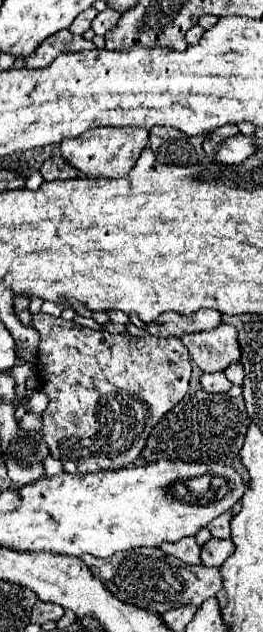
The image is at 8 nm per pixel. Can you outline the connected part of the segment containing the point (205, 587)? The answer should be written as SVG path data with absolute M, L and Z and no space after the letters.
M140 547L116 553L108 559L98 559L92 555L80 557L90 573L104 583L104 587L122 603L134 605L138 609L154 611L158 615L184 607L184 605L200 605L202 601L214 597L222 589L222 575L216 567L204 565L186 565L180 563L176 557L166 555L158 547Z

